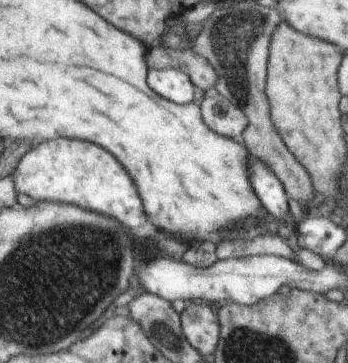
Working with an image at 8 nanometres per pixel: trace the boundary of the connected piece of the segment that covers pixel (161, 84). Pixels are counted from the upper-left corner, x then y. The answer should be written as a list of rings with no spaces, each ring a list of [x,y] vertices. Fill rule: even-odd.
[[[175,68],[146,70],[146,83],[156,94],[181,105],[193,102],[197,92],[190,77]]]

